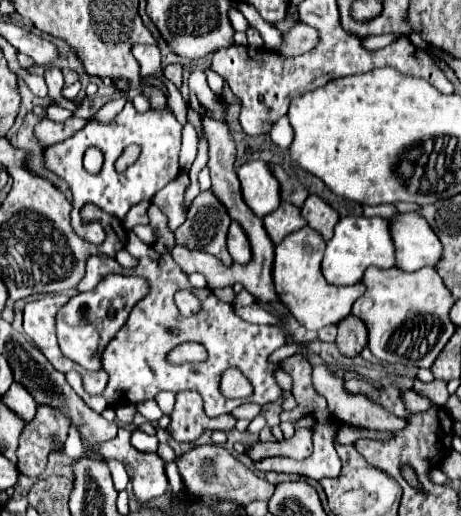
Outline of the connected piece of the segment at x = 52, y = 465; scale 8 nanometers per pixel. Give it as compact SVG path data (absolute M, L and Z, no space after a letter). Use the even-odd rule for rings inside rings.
M51 452L48 456L47 466L44 472L40 475L40 479L46 479L54 475L73 477L72 465L73 460L70 459L64 452Z

